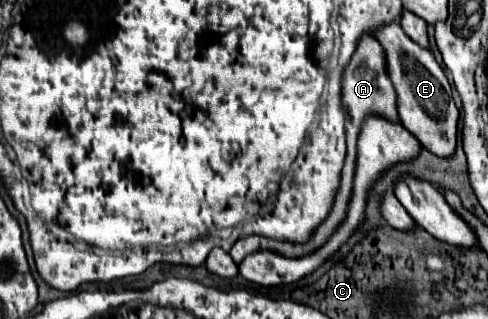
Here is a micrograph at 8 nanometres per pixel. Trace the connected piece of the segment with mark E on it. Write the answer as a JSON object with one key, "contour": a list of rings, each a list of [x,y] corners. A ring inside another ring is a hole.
{"contour":[[[396,22],[372,30],[370,36],[376,38],[384,50],[386,74],[396,90],[398,114],[404,128],[410,130],[418,138],[418,142],[432,154],[452,156],[456,148],[458,108],[452,100],[452,86],[448,84],[448,78],[434,60],[432,52],[410,40]]]}

